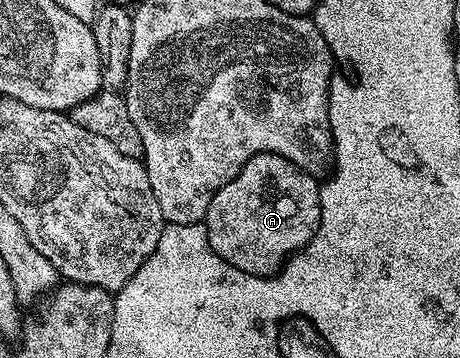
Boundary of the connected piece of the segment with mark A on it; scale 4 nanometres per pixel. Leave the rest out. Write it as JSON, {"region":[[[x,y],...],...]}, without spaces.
{"region":[[[259,153],[247,161],[242,167],[242,171],[238,171],[238,175],[234,179],[230,179],[230,183],[226,183],[226,187],[222,187],[222,191],[218,191],[218,195],[214,195],[214,199],[210,199],[210,207],[202,224],[208,230],[210,247],[223,261],[238,267],[238,271],[246,271],[250,275],[258,275],[259,277],[270,277],[279,274],[285,262],[293,255],[301,252],[304,246],[312,244],[312,236],[320,229],[320,185],[313,174],[306,172],[305,169],[298,168],[286,159],[282,159],[282,155]]]}

